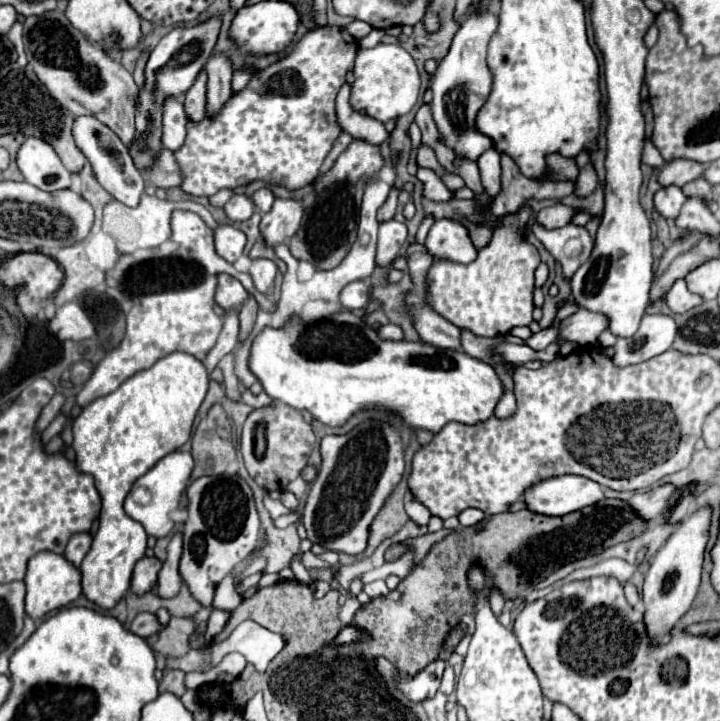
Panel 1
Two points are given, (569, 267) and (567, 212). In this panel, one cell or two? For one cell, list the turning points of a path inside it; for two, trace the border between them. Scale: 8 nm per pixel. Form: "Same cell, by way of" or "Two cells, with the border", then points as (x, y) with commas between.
Two cells, with the border (536, 222), (538, 225), (544, 227), (544, 229), (549, 230), (559, 229), (560, 227), (564, 227), (564, 225), (570, 223)

